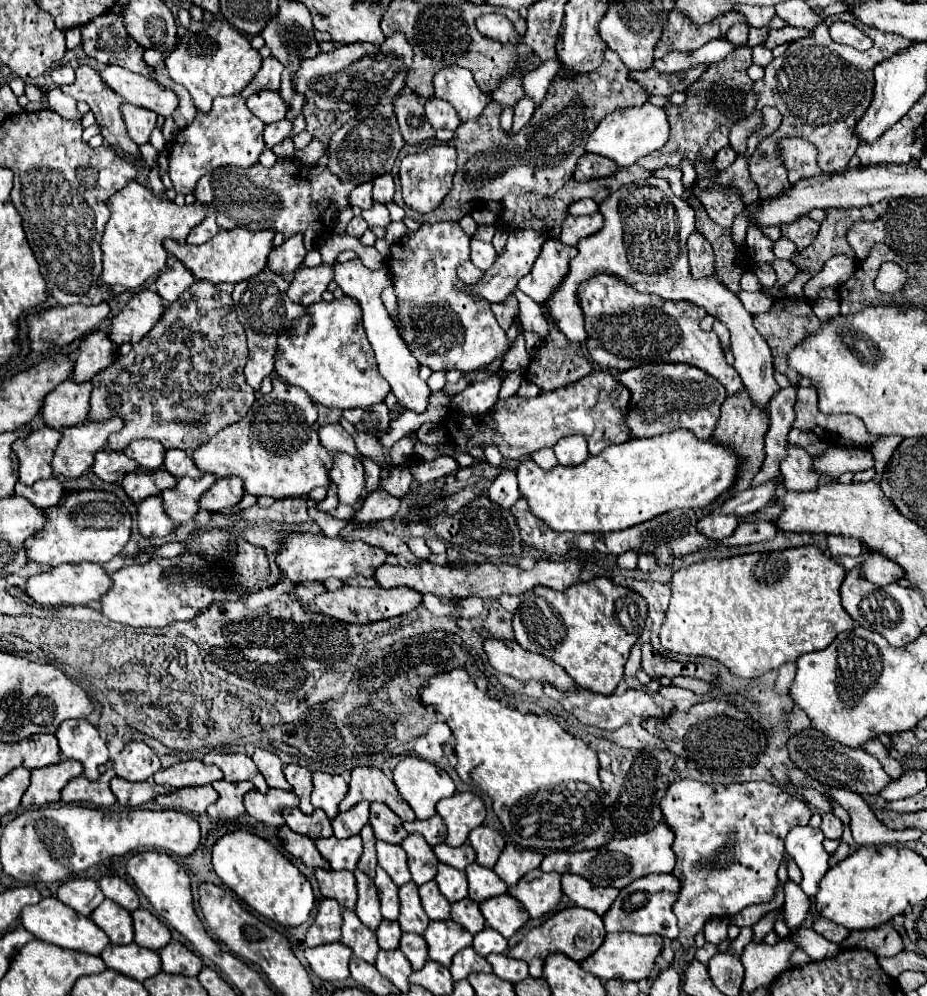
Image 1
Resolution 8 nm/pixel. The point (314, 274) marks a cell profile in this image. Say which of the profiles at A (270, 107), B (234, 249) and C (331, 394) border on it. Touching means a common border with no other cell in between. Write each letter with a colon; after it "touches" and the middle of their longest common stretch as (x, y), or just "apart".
A: apart
B: apart
C: touches (314, 302)

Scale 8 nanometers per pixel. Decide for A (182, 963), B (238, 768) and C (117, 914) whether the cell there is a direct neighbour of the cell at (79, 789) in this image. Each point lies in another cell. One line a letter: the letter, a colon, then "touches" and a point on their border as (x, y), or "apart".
A: apart
B: apart
C: apart

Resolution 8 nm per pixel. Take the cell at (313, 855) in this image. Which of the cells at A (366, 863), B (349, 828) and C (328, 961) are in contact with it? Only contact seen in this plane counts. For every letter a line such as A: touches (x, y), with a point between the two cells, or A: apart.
A: apart
B: apart
C: apart

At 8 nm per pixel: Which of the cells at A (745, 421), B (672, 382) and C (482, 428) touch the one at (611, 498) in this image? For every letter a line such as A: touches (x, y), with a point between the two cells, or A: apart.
A: touches (737, 453)
B: touches (675, 430)
C: touches (611, 446)

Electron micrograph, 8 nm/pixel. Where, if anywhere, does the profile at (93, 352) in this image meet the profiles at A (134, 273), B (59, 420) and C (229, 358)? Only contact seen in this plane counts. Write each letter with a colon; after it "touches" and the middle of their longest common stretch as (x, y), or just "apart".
A: apart
B: touches (79, 381)
C: touches (104, 368)

